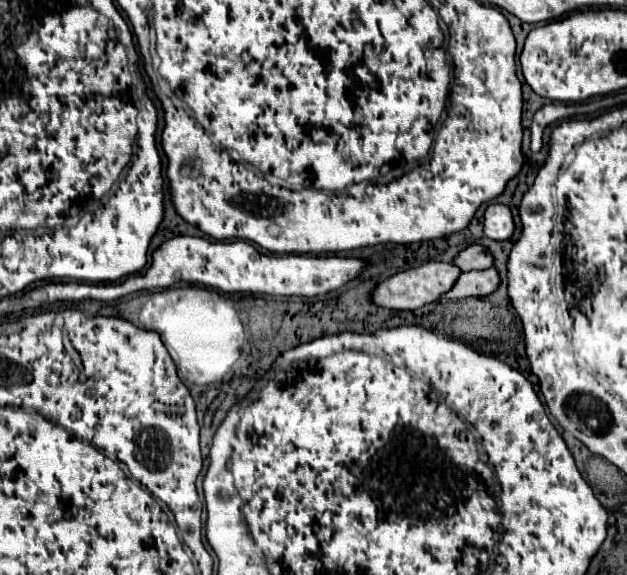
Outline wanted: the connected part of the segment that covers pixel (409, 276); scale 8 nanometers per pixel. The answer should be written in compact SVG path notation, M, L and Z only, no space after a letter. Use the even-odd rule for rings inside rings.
M424 263L420 267L414 269L406 269L402 273L396 273L384 281L380 281L376 285L376 289L372 291L370 299L374 305L384 307L384 309L396 309L396 311L414 311L418 307L424 307L432 301L436 301L442 293L446 293L448 289L452 289L454 281L458 279L460 271L454 269L454 265L450 263Z

